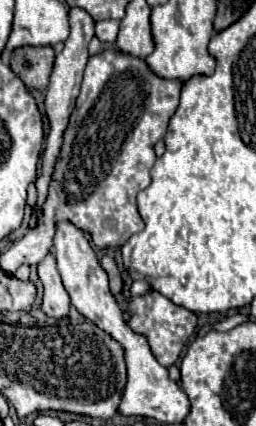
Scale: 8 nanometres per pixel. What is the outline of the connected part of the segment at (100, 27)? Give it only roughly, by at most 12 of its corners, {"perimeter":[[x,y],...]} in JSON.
{"perimeter":[[114,19],[96,23],[96,37],[114,43],[120,23]]}

